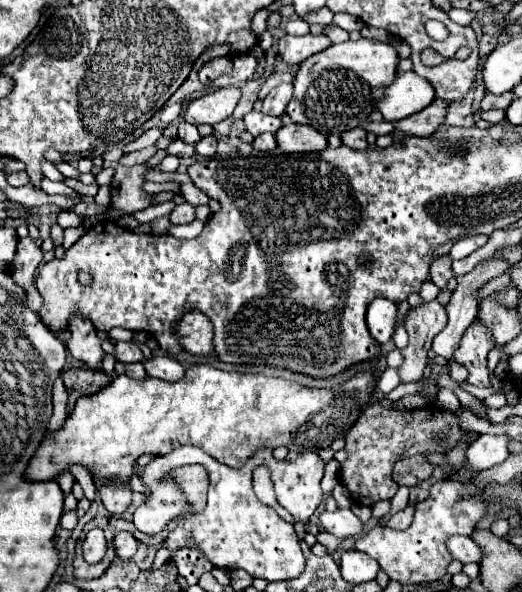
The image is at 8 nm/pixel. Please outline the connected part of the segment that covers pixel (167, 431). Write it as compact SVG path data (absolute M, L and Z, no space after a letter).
M192 365L190 369L186 369L184 379L176 383L152 377L136 381L126 375L118 375L112 379L110 385L102 387L100 391L88 397L80 397L72 413L66 417L64 425L58 431L46 433L38 451L30 459L24 477L28 481L52 481L60 473L70 471L72 465L82 465L92 475L106 511L114 517L120 517L132 501L132 489L128 481L136 473L136 459L140 455L168 455L178 445L196 445L216 461L240 469L256 453L256 449L264 447L288 447L296 453L320 451L324 447L330 447L336 437L344 437L348 433L348 429L364 411L362 407L370 403L374 387L376 379L370 371L364 371L354 379L348 379L336 389L306 389L298 383L284 381L280 377L226 373L214 369L212 365Z

